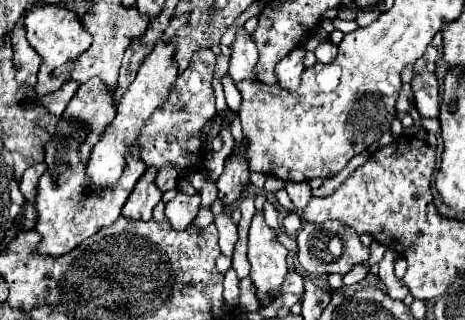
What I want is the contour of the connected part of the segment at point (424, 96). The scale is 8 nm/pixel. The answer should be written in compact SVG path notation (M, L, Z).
M419 73L411 81L413 89L413 105L421 117L437 117L439 115L439 85L433 73Z

